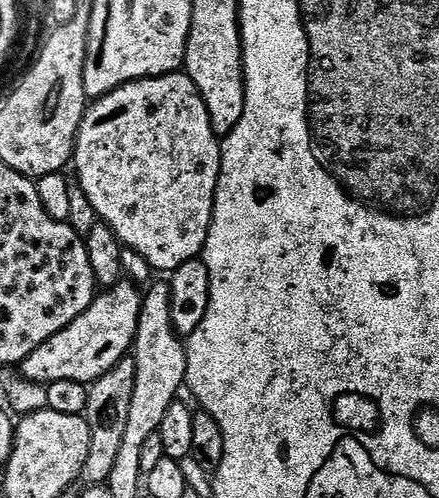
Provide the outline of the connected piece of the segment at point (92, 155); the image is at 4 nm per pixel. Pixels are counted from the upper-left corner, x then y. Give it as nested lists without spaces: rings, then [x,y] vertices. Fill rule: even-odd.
[[[185,72],[162,74],[156,78],[142,78],[136,82],[126,82],[117,87],[103,98],[94,99],[86,107],[80,122],[79,134],[75,138],[73,168],[77,177],[77,185],[83,192],[89,204],[93,204],[95,217],[104,226],[108,226],[118,237],[120,243],[128,251],[136,250],[155,270],[174,272],[178,266],[189,260],[199,258],[203,253],[203,246],[207,242],[207,233],[211,227],[211,217],[215,207],[215,189],[219,183],[219,169],[221,168],[221,142],[213,132],[209,112],[193,84],[193,80]]]

